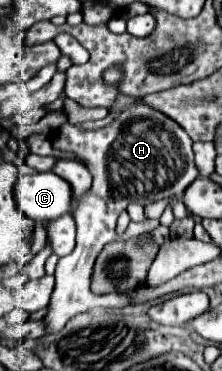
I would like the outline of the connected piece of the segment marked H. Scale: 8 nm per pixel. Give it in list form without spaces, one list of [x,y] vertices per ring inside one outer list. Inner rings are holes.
[[[117,94],[109,112],[117,112],[117,118],[103,128],[83,130],[67,122],[53,134],[53,148],[75,154],[91,172],[93,184],[77,200],[73,210],[77,224],[75,250],[57,262],[55,290],[43,318],[47,334],[61,332],[67,320],[79,312],[95,307],[122,308],[131,304],[129,297],[117,292],[106,294],[106,299],[100,299],[89,290],[97,254],[107,242],[115,240],[117,218],[131,202],[147,206],[173,194],[183,194],[187,186],[199,176],[193,160],[193,140],[167,114],[145,104],[143,98],[127,94]]]

